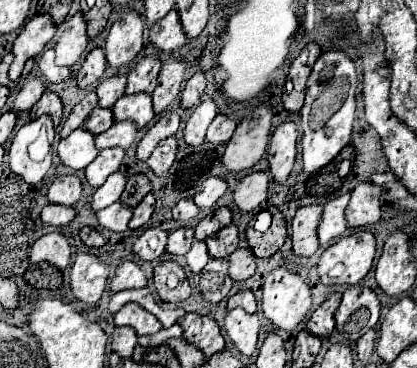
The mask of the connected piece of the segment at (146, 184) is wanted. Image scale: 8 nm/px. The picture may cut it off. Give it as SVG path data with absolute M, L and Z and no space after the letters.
M133 174L129 176L125 192L121 194L121 202L135 208L149 190L151 190L151 180L145 174Z

